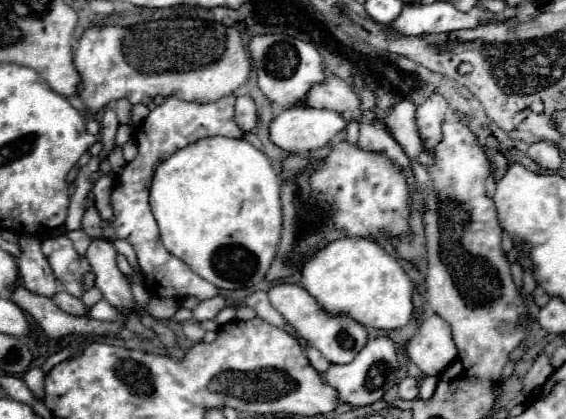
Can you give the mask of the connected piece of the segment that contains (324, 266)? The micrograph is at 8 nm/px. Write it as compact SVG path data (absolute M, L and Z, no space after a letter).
M344 237L318 251L302 269L304 289L330 313L346 313L376 329L398 329L412 319L412 279L398 259L370 237Z

